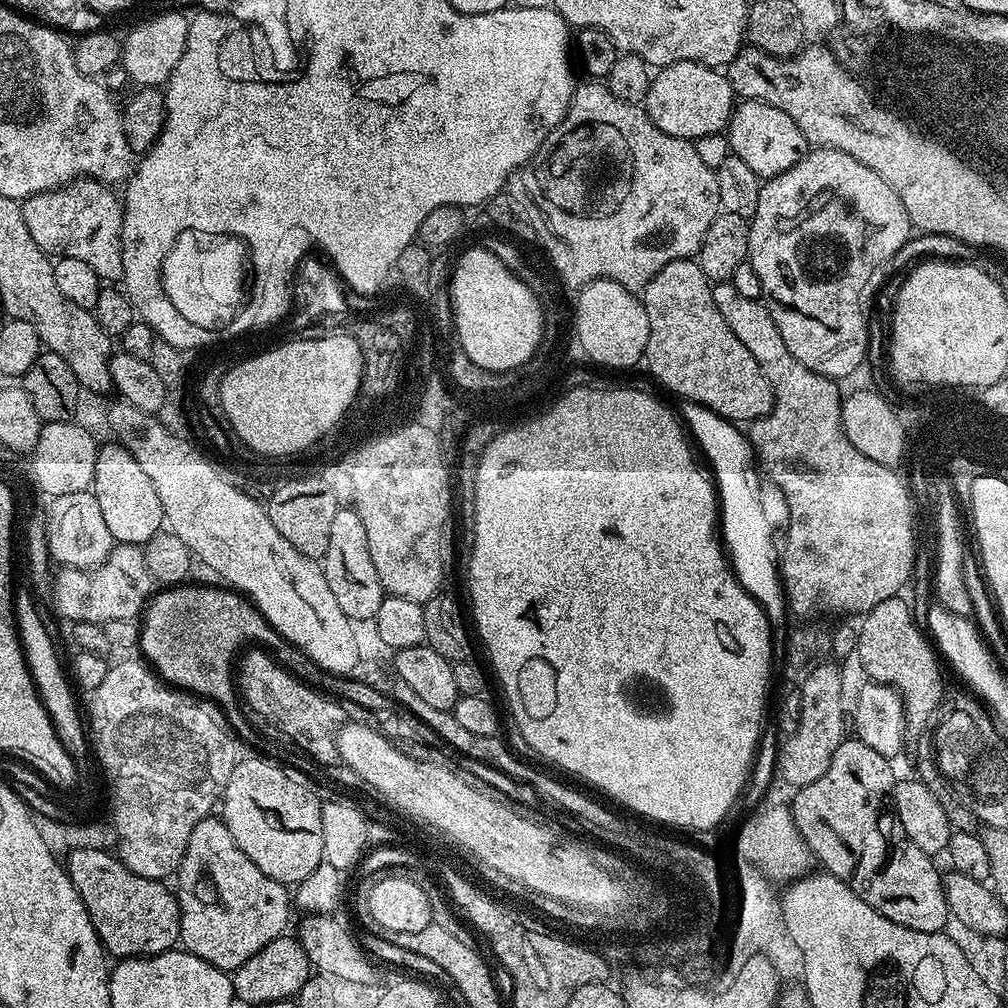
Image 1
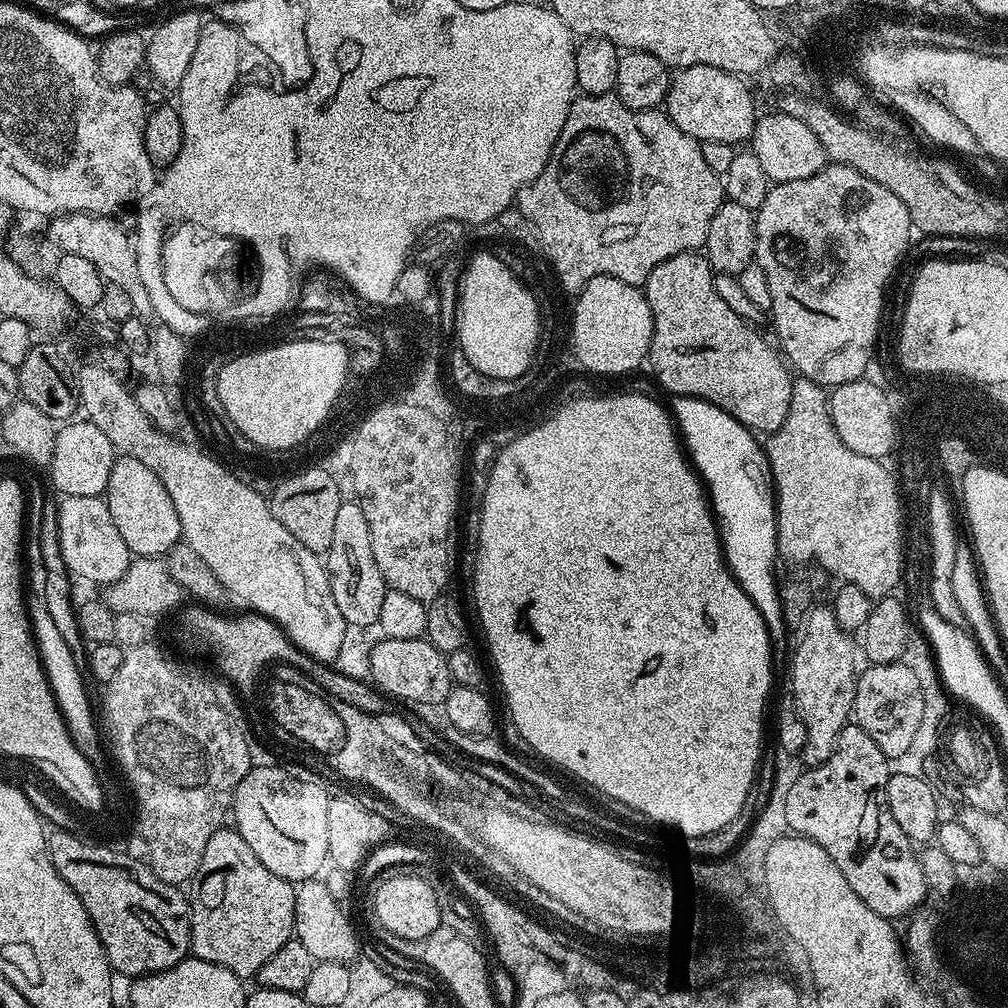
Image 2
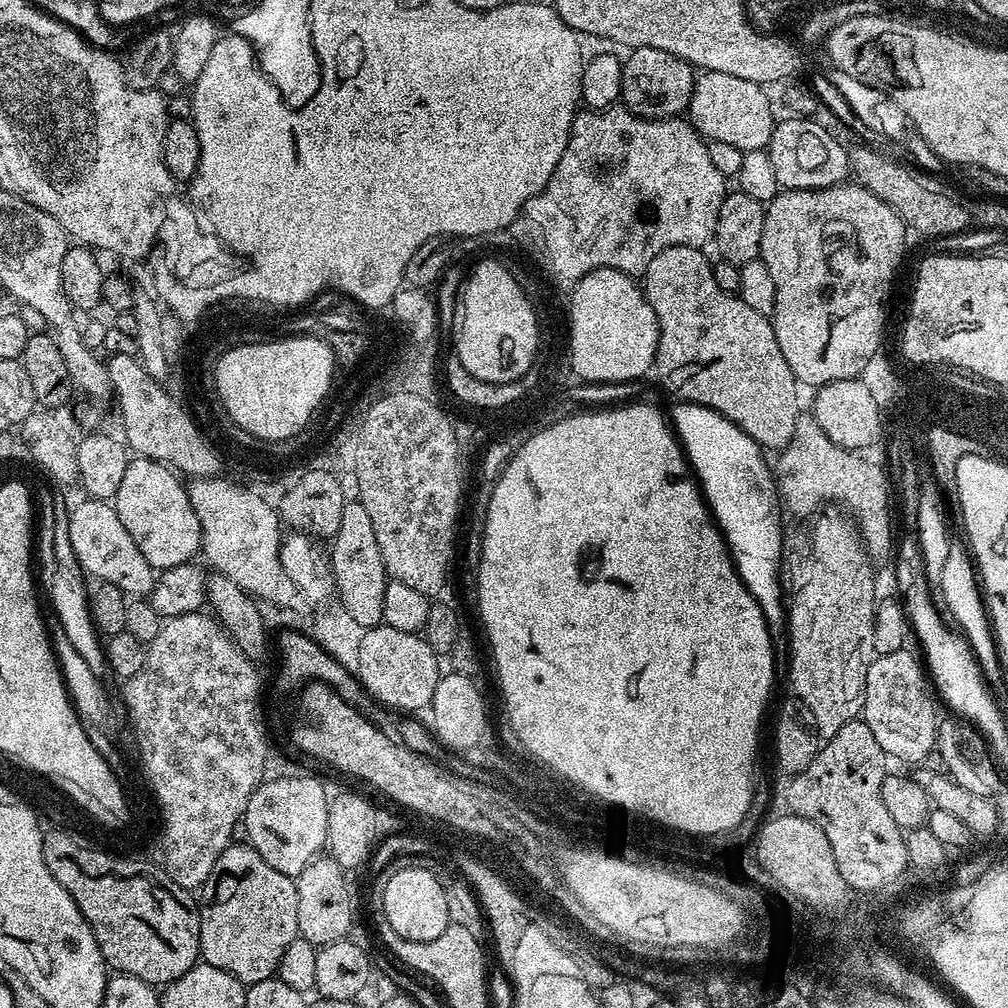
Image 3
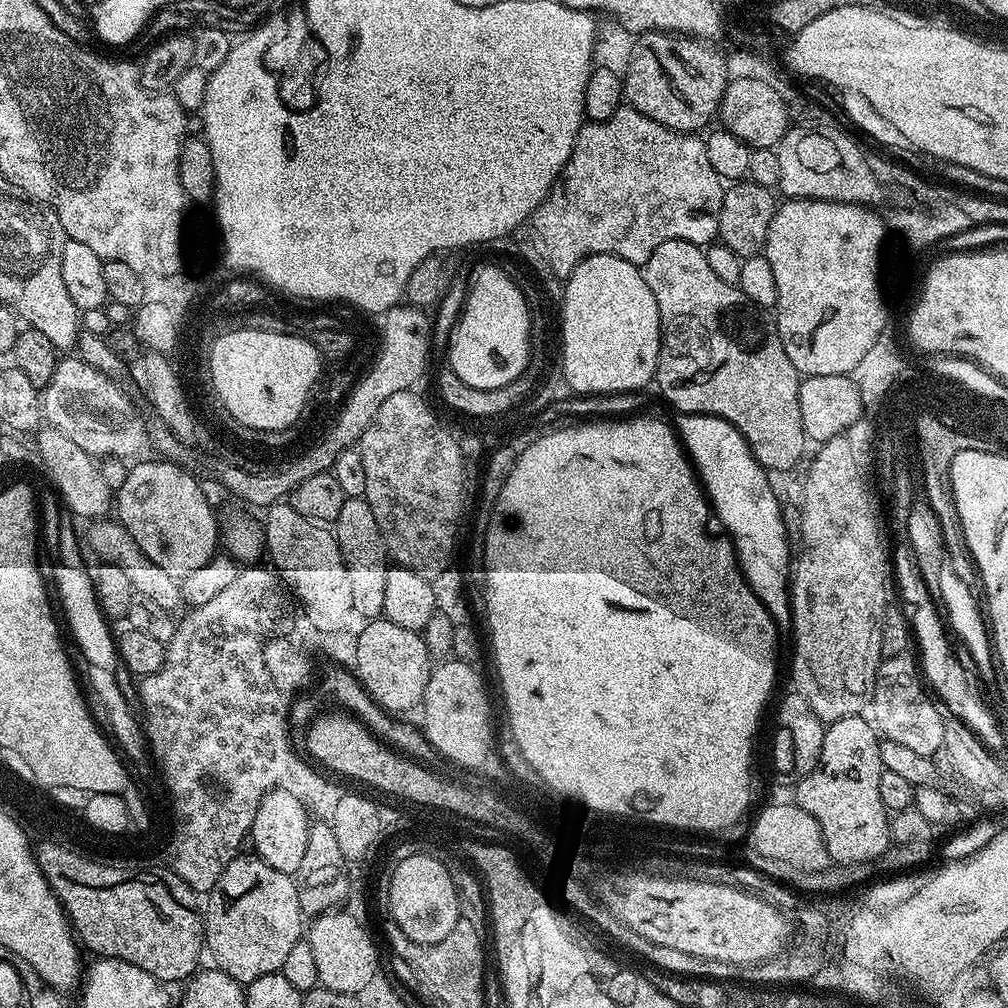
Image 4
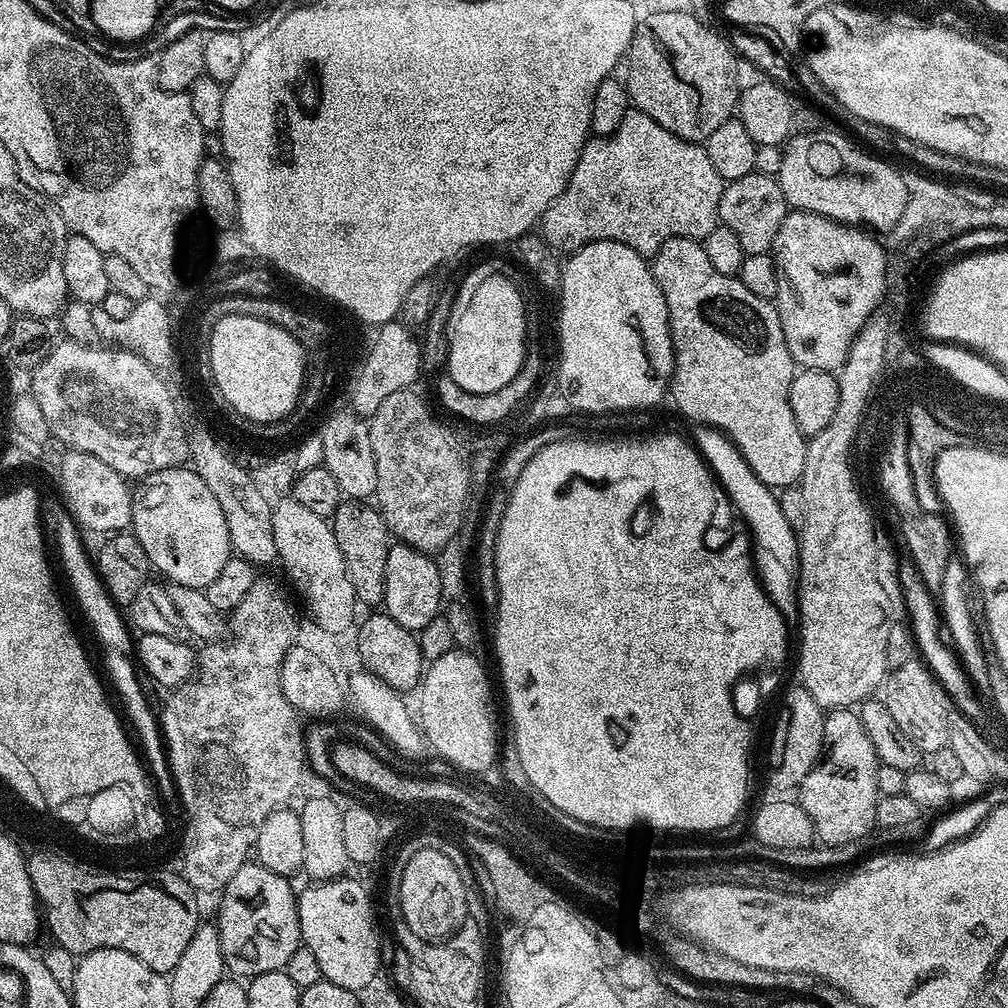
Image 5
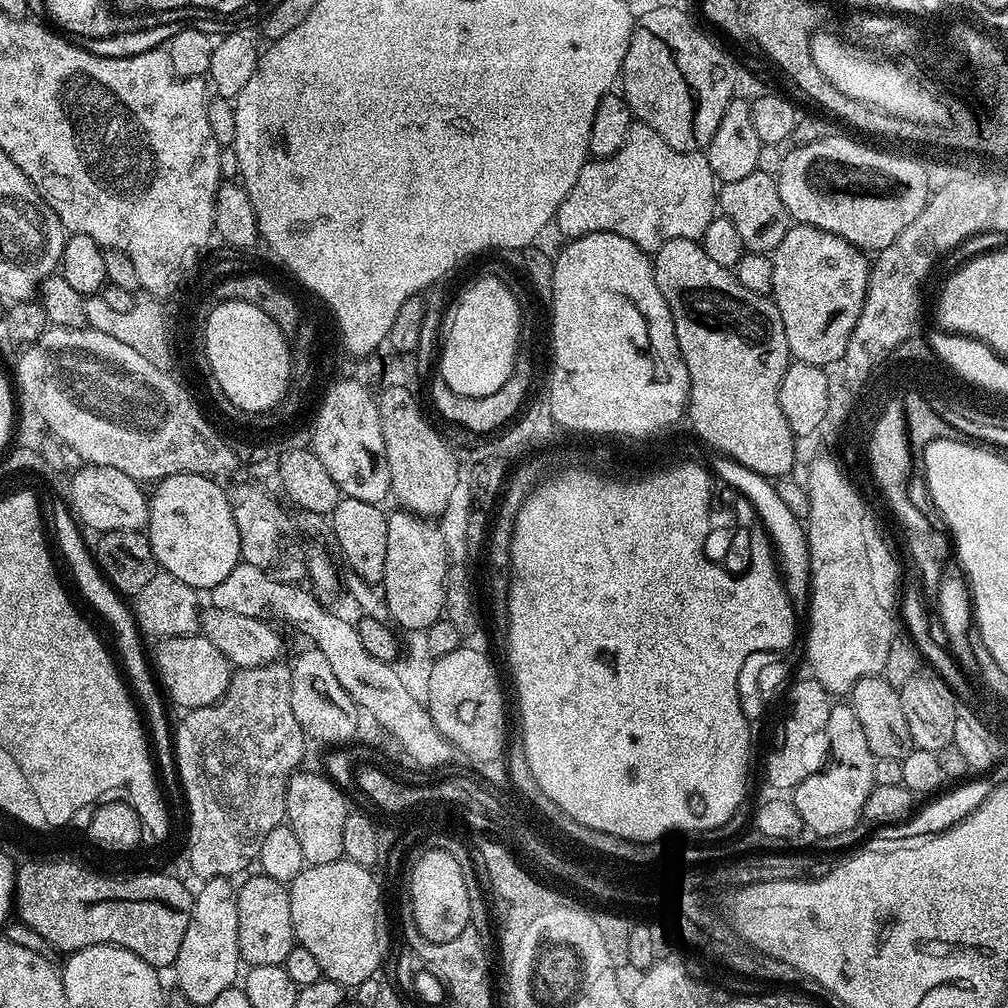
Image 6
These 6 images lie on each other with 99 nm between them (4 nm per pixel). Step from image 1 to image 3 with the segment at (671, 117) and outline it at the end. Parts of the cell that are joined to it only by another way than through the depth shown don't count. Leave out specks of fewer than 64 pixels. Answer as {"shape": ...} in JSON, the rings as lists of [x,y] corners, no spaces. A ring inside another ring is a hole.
{"shape":[[[701,71],[697,75],[686,116],[705,141],[726,142],[743,152],[767,148],[778,123],[770,114],[770,101],[761,85],[721,72]]]}

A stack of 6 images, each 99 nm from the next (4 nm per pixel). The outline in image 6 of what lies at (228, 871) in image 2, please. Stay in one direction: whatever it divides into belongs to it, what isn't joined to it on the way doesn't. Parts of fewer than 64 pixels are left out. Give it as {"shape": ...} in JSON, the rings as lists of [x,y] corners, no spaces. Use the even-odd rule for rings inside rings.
{"shape":[[[263,874],[255,875],[250,877],[244,885],[240,884],[236,893],[239,959],[248,966],[283,964],[286,954],[290,954],[296,939],[290,918],[288,889],[274,878]]]}

